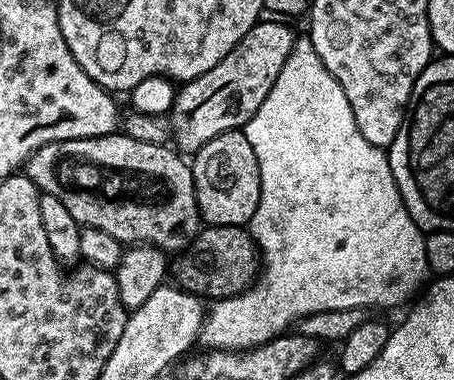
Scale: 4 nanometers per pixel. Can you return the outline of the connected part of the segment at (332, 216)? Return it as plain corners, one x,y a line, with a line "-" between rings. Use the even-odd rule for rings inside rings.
297,37
293,40
293,48
283,61
283,69
279,69
279,77
275,77
275,85
271,85
271,93
263,97
263,105
247,121
243,128
247,141
251,141
251,149
255,149
255,157
259,161
259,177
261,192
259,205
247,224
247,230
252,235
259,248
263,266
260,268
256,283
243,293
233,295
229,299
219,299
208,308
204,323
201,324
200,342
206,348
224,347
226,349
244,349
258,347
261,343
271,341
277,335
286,334
289,327
311,313
323,313
327,309
355,309
364,307
372,309
378,303
381,307
397,307
400,303
408,304
426,286
427,253
425,252
425,235
409,215
407,205
397,188
395,177
391,173
388,154
382,148
371,145
363,133
359,133
359,125
355,125
355,113
351,113
351,105
339,81
331,77
327,65
319,61
319,53
315,53
315,45
307,37

